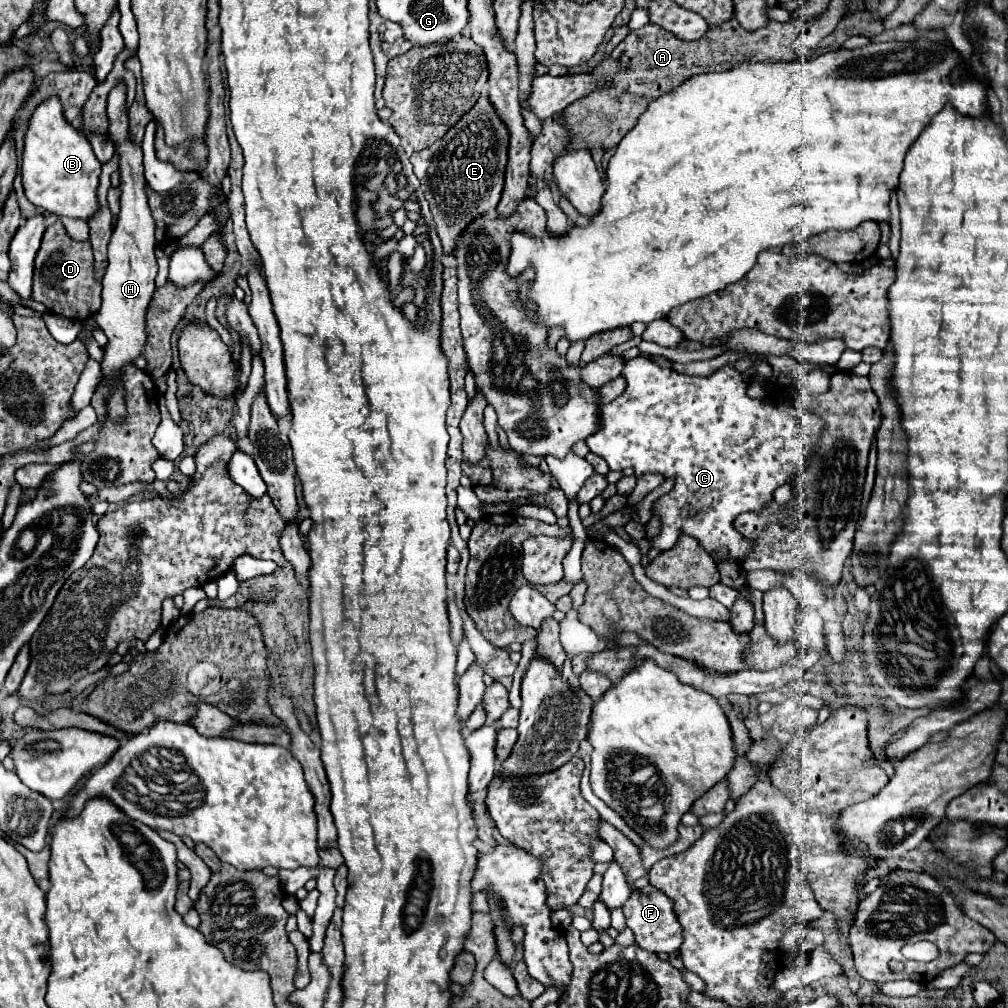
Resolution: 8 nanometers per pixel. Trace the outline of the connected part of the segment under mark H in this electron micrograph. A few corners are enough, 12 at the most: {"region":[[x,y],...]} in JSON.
{"region":[[126,86],[106,104],[120,156],[120,214],[108,244],[104,378],[142,356],[154,294],[156,222]]}

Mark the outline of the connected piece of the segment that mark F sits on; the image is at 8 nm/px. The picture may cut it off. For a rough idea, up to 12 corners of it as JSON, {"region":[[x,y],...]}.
{"region":[[654,886],[622,908],[636,944],[672,954],[682,926],[672,900]]}

